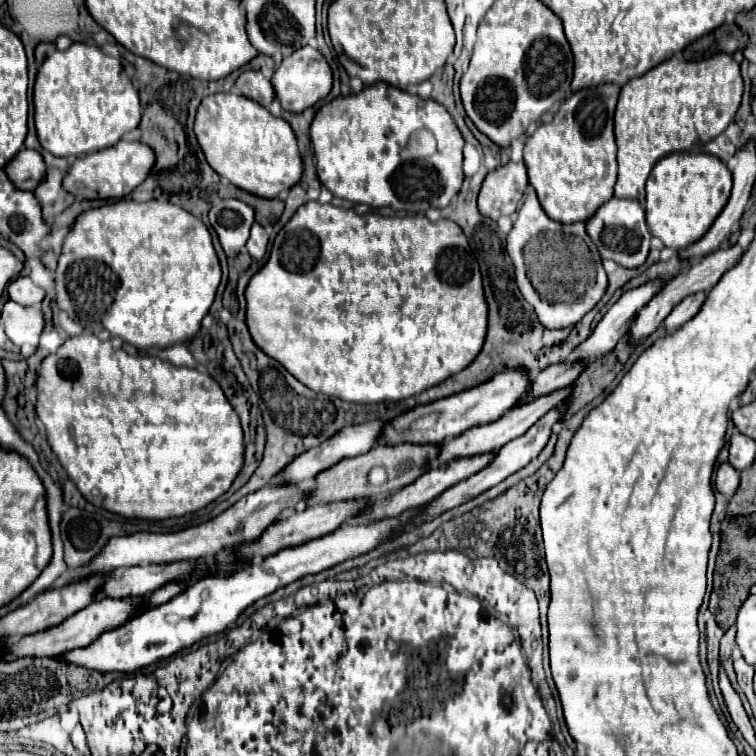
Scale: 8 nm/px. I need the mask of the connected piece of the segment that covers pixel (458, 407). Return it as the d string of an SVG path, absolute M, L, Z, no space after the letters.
M514 368L514 370L504 370L492 376L492 380L478 384L474 388L468 388L464 392L452 394L448 398L440 398L432 404L422 404L416 406L398 418L392 420L392 424L386 426L384 436L380 438L380 444L396 444L396 442L414 442L414 444L426 444L434 442L440 444L450 436L458 436L460 432L468 430L470 426L476 424L486 424L496 418L500 418L504 412L514 408L524 396L528 396L532 386L532 378L526 368Z

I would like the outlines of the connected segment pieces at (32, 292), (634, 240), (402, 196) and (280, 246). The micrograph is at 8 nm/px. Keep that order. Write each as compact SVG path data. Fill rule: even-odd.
M20 276L20 278L12 280L8 286L8 294L10 294L10 300L14 300L22 306L40 306L40 302L46 296L44 288L36 286L32 282L32 278L28 278L28 276Z
M616 196L610 198L586 220L586 232L604 258L610 258L624 268L638 268L646 262L652 234L646 228L644 208L642 208L640 202L616 198ZM638 236L640 236L640 240L638 240Z
M372 84L364 88L360 94L348 94L338 96L332 102L324 104L310 126L310 138L316 154L316 170L320 182L342 200L354 204L367 204L374 208L388 206L392 210L408 212L408 214L422 214L428 208L446 208L452 198L460 192L464 182L462 162L464 162L464 138L448 114L448 110L434 102L434 100L422 100L416 94L408 94L400 88L388 88L388 84ZM416 130L430 130L436 136L438 150L430 158L420 160L404 160L402 150L406 148L406 142L412 132Z
M320 202L300 206L280 230L268 262L246 288L246 302L246 324L258 348L280 358L308 388L358 404L406 400L444 382L472 364L488 330L480 266L456 222L358 214Z

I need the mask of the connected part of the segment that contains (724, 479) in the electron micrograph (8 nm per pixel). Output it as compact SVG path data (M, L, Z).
M728 462L720 464L718 470L716 470L716 490L718 490L726 500L730 500L730 498L734 496L736 488L738 488L738 484L740 484L740 472L734 470Z

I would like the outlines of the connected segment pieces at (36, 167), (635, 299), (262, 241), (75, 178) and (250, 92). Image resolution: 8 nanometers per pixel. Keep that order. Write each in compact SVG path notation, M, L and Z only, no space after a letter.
M20 150L16 158L6 166L6 174L20 190L34 190L46 176L46 164L36 150Z
M664 278L648 280L642 286L636 286L632 290L626 290L618 302L604 314L604 318L594 328L592 336L576 348L576 356L584 360L592 360L598 354L604 354L614 348L614 344L630 330L630 326L636 320L636 314L652 300L662 288L666 286Z
M254 224L252 226L252 234L250 234L250 240L246 244L252 260L262 260L266 256L266 246L268 246L268 236L264 232L264 228L260 224Z
M120 140L116 146L78 158L64 176L64 188L86 200L120 200L132 194L154 170L156 152L152 146L138 140Z
M254 70L242 72L240 78L236 80L236 88L240 90L242 96L246 96L266 108L276 100L276 92L274 92L270 80L266 80L262 76L262 72L254 72Z

